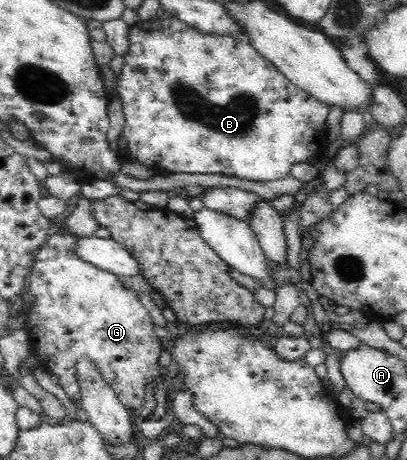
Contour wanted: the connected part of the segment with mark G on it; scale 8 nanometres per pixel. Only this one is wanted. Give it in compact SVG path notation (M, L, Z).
M56 233L34 255L26 286L34 300L31 309L27 310L29 322L25 327L31 339L31 347L39 359L40 367L50 374L59 375L58 384L73 403L81 399L75 361L87 357L96 364L96 369L124 406L130 410L140 409L145 402L145 386L160 377L166 377L166 369L162 370L158 364L158 357L163 350L162 341L154 332L152 318L140 302L138 294L130 286L123 284L121 277L80 259L75 253L78 241L78 237L72 234Z

